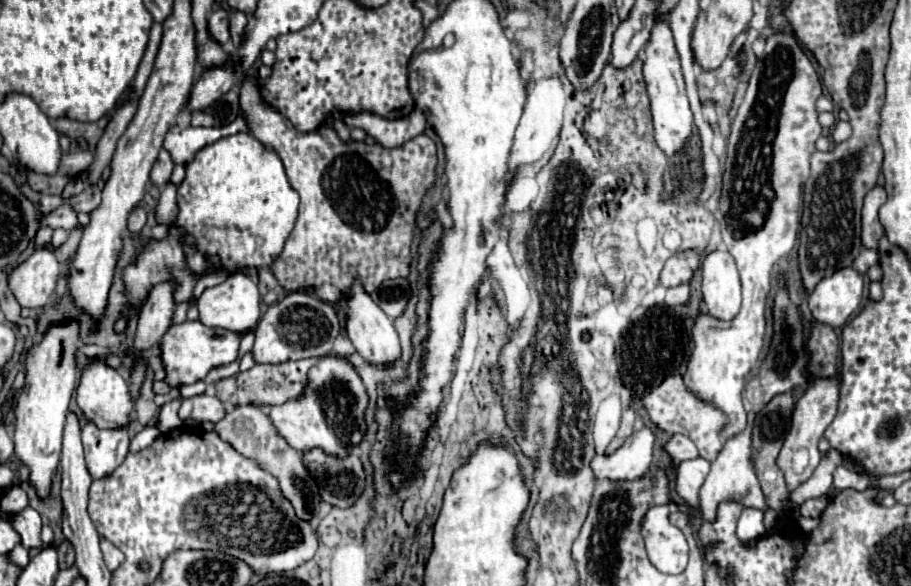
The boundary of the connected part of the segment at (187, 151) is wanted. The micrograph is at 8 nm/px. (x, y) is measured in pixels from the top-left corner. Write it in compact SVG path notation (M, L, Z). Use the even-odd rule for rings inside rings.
M238 117L236 121L232 121L230 125L224 125L224 127L186 127L186 129L182 129L182 127L174 125L166 133L164 147L172 155L174 163L186 165L188 161L194 159L196 151L200 151L204 145L210 145L210 143L218 141L220 137L234 135L238 131L248 131L242 117Z

